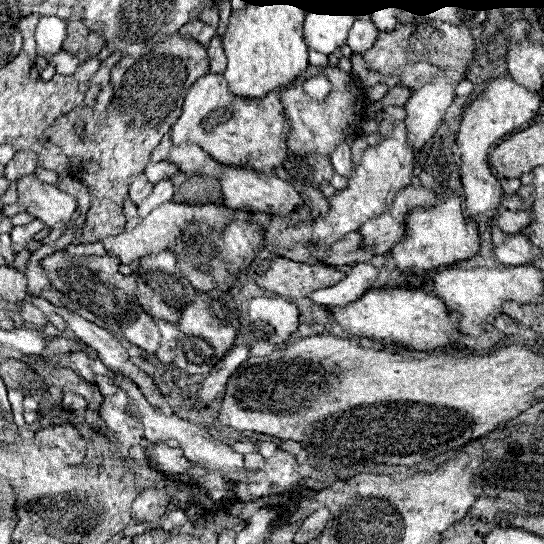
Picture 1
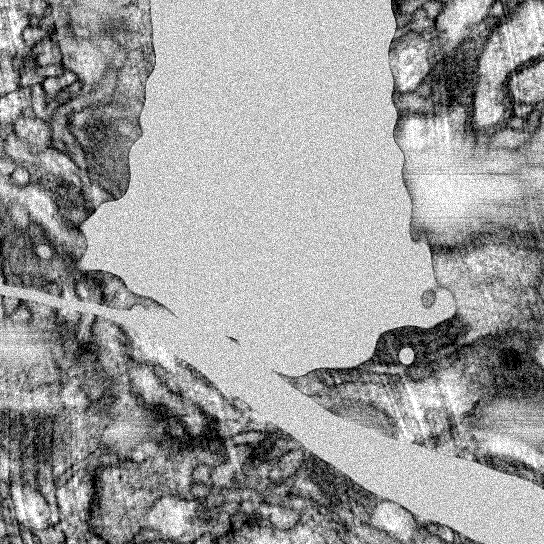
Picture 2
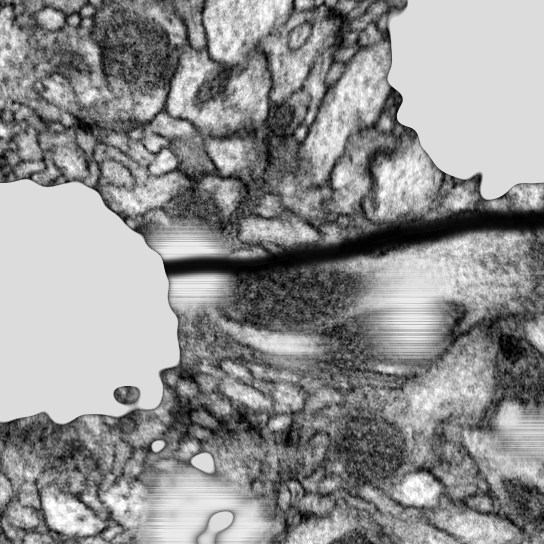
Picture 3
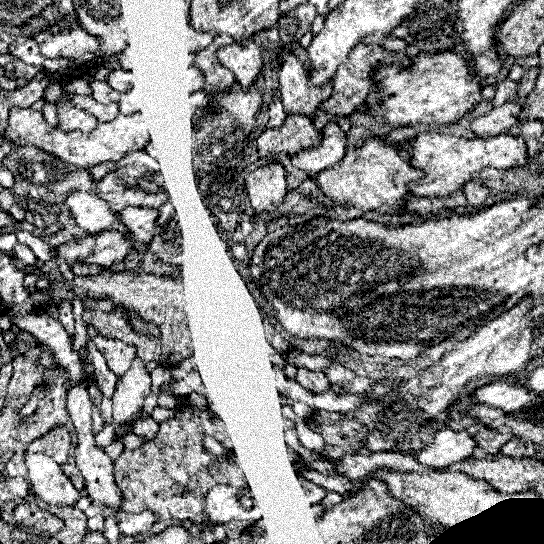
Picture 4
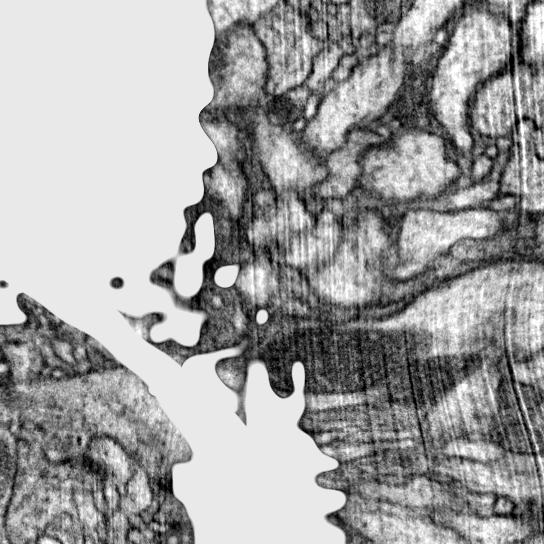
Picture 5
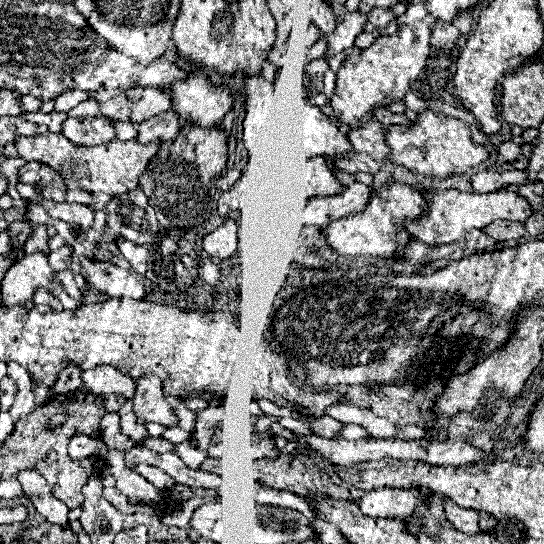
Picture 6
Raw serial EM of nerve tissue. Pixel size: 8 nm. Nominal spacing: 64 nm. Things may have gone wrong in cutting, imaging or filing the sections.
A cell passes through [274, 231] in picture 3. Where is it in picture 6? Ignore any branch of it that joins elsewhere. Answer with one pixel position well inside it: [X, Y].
[312, 179]

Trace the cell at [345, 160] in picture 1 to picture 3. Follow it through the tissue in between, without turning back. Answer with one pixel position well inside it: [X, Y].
[317, 84]

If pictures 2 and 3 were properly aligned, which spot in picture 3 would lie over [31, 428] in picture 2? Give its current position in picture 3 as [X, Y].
[46, 439]

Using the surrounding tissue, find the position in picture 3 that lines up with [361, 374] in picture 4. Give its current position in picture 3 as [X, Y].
[343, 386]

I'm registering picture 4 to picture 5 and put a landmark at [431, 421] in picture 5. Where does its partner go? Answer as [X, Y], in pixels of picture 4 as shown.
[448, 363]

